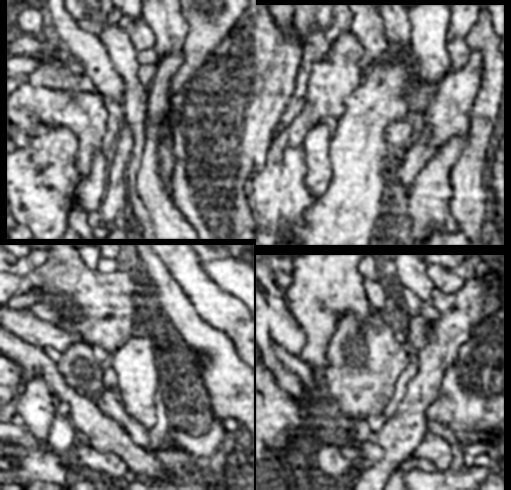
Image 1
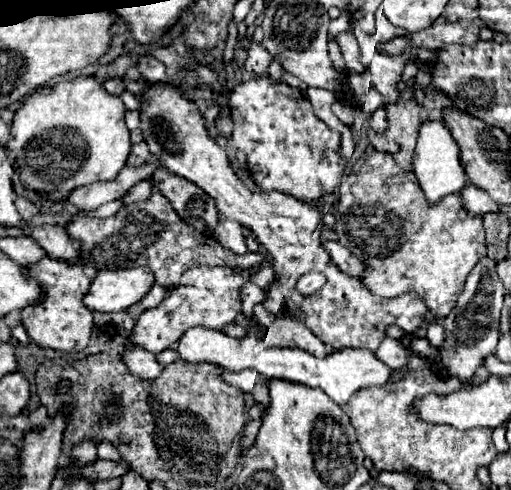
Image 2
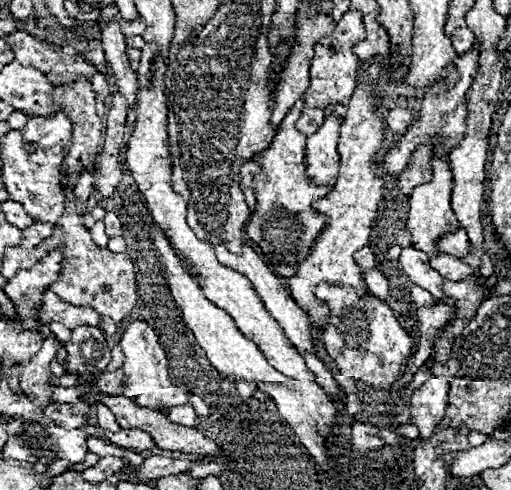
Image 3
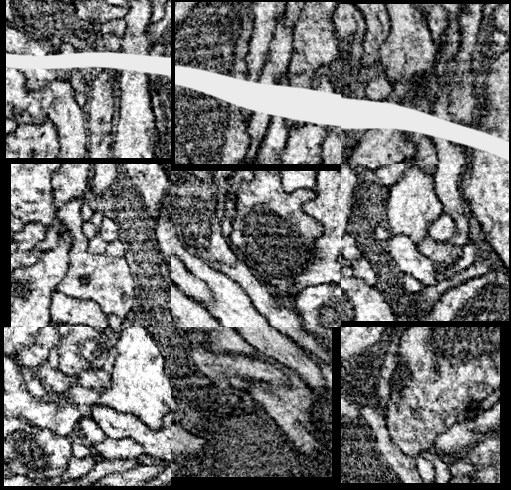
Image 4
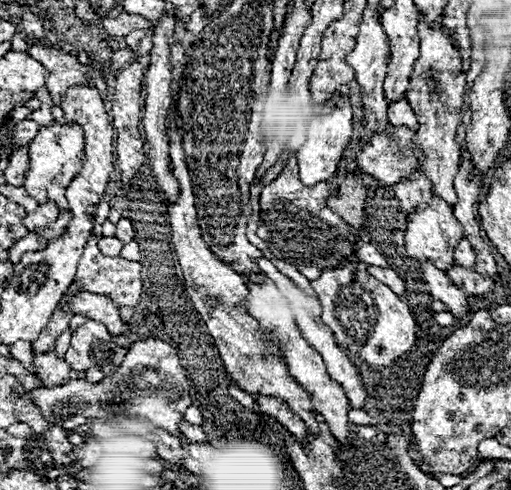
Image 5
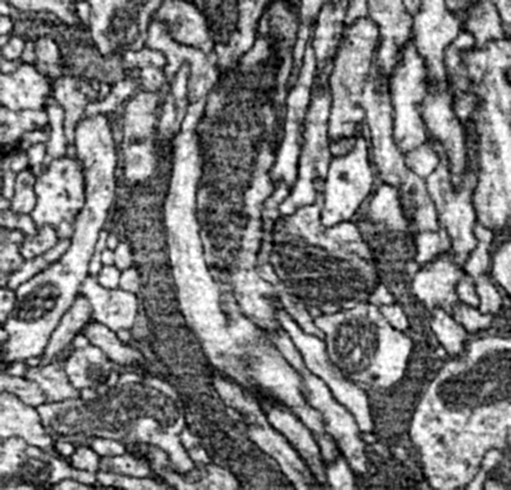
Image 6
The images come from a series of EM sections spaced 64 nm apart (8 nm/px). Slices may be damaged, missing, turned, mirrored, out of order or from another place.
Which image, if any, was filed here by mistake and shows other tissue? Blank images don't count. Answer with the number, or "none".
2

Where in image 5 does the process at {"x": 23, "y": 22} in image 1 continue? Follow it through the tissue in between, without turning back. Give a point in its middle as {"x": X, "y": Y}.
{"x": 31, "y": 25}

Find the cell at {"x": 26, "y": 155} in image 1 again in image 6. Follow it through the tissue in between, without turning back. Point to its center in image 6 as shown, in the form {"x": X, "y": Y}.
{"x": 60, "y": 195}

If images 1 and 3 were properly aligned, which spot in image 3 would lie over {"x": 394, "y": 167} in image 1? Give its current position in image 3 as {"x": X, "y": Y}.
{"x": 398, "y": 159}

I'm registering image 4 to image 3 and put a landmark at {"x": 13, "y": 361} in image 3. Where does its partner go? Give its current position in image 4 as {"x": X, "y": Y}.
{"x": 10, "y": 363}

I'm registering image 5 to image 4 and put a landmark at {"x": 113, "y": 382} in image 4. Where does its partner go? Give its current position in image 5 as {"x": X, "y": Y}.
{"x": 122, "y": 378}

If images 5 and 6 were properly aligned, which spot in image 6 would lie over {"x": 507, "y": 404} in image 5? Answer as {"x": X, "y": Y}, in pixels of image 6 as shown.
{"x": 497, "y": 426}

